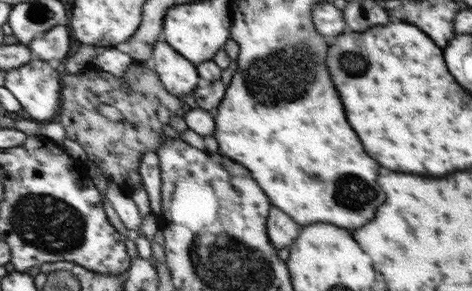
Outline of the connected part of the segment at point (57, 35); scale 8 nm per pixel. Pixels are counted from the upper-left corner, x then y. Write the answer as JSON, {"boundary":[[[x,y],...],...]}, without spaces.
{"boundary":[[[57,25],[55,29],[47,31],[45,37],[33,39],[29,43],[33,49],[33,56],[55,65],[67,61],[71,51],[71,35],[65,25]]]}

